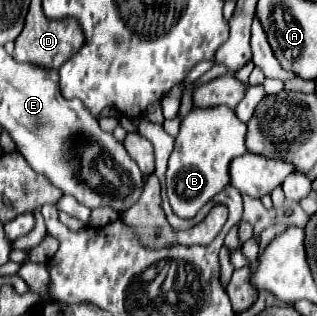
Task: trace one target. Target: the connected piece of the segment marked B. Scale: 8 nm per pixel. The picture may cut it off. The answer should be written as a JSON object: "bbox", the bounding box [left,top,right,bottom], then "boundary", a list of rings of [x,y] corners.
{"bbox":[166,107,246,219],"boundary":[[[230,107],[194,109],[180,125],[174,151],[166,171],[166,195],[172,211],[182,219],[192,219],[220,189],[230,183],[232,159],[246,153],[246,125]]]}

